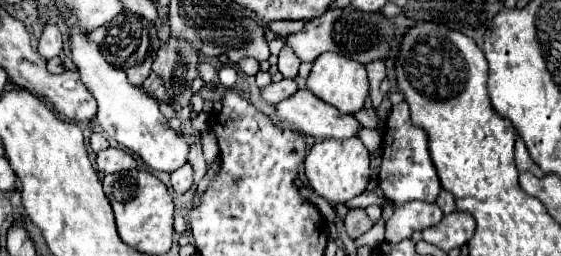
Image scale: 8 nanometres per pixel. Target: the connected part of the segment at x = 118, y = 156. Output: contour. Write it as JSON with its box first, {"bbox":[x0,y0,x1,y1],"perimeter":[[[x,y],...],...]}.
{"bbox":[97,148,137,174],"perimeter":[[[107,148],[97,154],[97,170],[103,174],[115,174],[137,168],[135,158],[121,148]]]}

